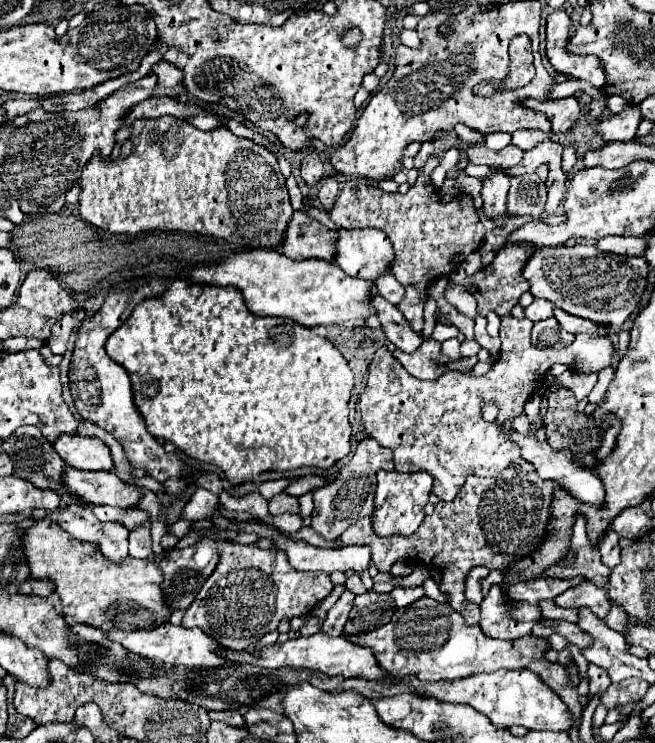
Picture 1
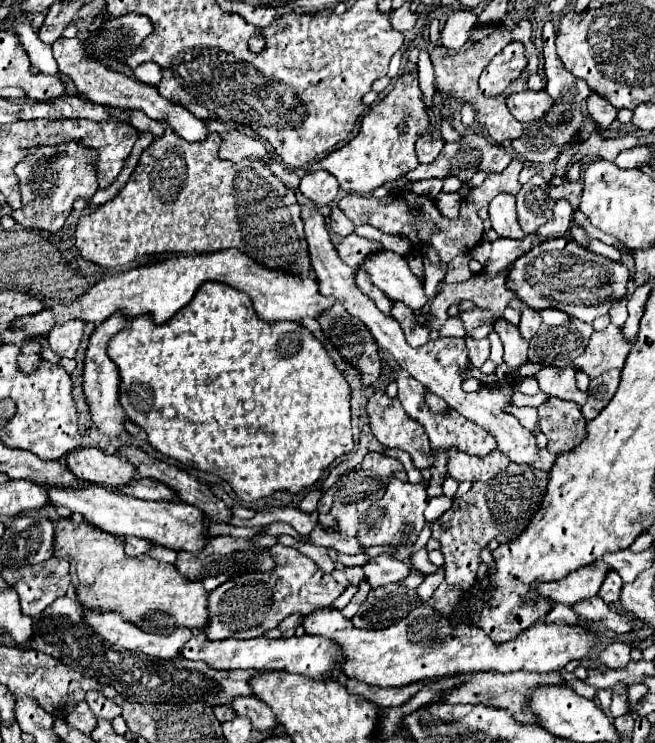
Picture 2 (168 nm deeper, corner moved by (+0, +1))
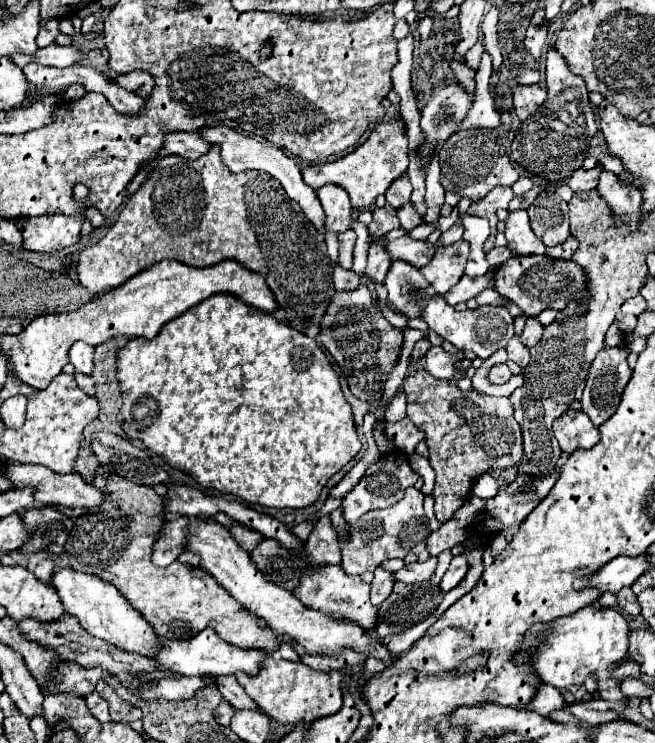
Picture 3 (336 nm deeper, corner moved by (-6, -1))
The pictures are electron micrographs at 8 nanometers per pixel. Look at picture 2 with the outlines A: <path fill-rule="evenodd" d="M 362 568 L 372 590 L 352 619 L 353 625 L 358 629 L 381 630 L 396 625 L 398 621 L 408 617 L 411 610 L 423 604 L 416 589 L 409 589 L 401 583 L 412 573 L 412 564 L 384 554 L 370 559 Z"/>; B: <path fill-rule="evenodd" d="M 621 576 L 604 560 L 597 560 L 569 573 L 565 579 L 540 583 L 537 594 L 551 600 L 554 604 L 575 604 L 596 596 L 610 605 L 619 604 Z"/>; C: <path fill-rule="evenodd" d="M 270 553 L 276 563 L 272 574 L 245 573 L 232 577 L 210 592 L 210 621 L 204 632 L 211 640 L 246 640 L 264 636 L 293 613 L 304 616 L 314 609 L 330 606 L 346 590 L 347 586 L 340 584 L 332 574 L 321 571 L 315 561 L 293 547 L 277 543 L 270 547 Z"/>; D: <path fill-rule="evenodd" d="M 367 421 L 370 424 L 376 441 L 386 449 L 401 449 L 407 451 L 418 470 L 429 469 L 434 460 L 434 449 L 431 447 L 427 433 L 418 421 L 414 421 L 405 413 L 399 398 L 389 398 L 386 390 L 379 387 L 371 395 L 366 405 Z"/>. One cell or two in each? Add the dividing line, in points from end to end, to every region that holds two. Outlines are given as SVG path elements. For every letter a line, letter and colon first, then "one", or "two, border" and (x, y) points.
A: two, border (400, 582), (389, 582), (372, 589)
B: two, border (611, 570), (604, 576), (604, 581), (597, 593), (598, 595)
C: one
D: one

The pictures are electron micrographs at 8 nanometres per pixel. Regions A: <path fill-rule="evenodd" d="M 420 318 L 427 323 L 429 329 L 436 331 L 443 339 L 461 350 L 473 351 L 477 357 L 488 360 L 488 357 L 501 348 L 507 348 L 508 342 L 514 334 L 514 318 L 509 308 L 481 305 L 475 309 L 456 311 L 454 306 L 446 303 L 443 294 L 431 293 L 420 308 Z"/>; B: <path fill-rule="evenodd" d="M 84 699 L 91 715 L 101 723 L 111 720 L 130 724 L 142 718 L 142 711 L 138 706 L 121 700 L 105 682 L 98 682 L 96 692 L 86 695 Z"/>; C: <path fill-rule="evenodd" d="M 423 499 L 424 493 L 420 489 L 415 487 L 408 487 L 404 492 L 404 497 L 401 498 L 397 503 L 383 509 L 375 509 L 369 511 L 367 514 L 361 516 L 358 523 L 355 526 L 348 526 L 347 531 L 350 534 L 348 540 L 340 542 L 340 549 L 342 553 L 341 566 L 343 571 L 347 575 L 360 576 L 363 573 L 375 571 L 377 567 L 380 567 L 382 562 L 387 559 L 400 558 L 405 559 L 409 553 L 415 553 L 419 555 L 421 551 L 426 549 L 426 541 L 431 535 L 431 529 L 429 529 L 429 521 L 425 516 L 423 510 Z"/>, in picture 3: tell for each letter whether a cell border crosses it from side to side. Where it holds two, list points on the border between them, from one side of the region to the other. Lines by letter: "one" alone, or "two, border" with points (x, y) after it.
A: one
B: two, border (96, 691), (107, 704), (110, 719)
C: one

